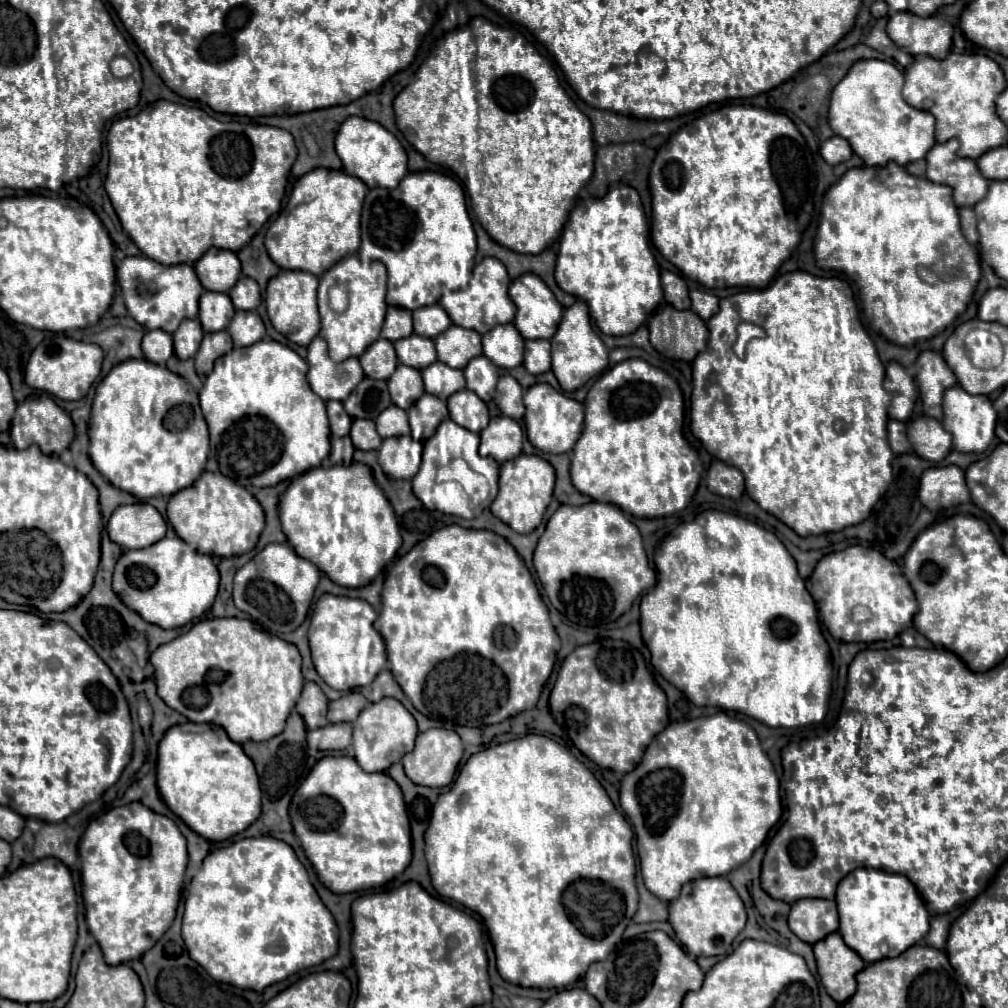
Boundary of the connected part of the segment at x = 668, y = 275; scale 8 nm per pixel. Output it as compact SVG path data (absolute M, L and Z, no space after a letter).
M662 272L662 288L664 288L664 298L678 310L690 308L690 298L688 298L688 288L684 280L674 274L674 272Z

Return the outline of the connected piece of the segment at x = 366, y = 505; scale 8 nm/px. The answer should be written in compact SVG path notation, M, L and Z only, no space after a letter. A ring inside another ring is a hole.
M366 464L318 466L290 482L280 496L280 524L298 556L314 562L332 582L360 588L384 574L402 546L398 520Z

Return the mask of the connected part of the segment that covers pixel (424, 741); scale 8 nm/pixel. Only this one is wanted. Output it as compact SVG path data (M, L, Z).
M430 728L430 730L418 734L414 750L408 752L408 754L404 754L402 764L404 764L406 776L408 776L412 782L422 784L422 786L440 788L440 786L446 786L446 784L450 784L450 782L454 780L456 768L458 768L458 764L460 764L460 760L462 760L462 752L464 752L462 740L460 740L460 736L458 736L454 730Z

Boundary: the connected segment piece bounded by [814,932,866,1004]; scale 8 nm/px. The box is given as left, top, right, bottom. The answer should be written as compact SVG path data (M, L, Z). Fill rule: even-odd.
M838 932L828 934L824 940L814 944L814 956L818 962L818 974L826 992L840 1004L856 992L856 972L866 964L850 950Z

